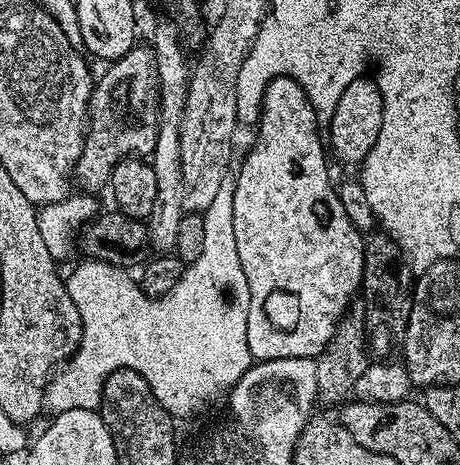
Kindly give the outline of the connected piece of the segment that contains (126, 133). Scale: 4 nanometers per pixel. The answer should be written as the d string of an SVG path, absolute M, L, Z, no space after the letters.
M134 46L120 60L107 65L108 73L95 81L92 100L88 104L88 127L84 137L84 153L78 158L74 173L75 183L80 183L85 193L99 193L99 188L109 187L114 166L132 157L151 157L156 144L157 125L160 123L160 98L157 92L156 58L151 47Z

